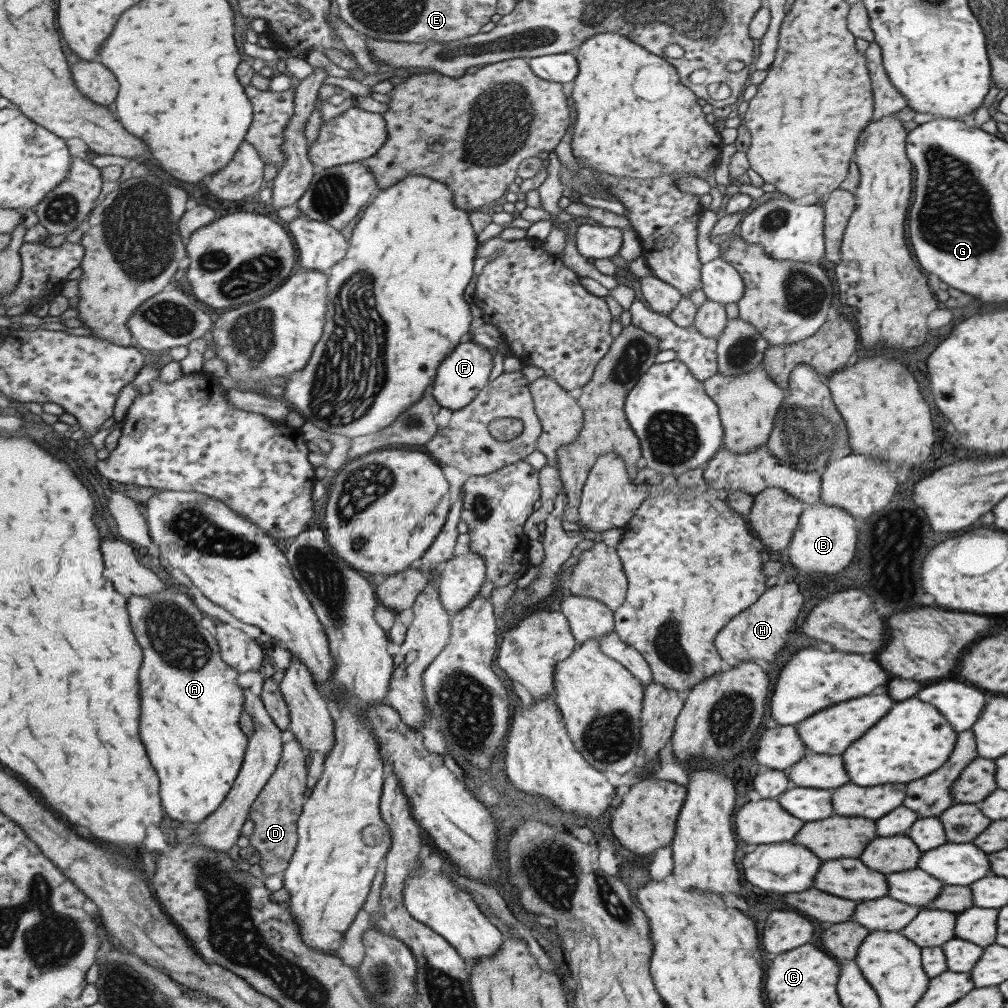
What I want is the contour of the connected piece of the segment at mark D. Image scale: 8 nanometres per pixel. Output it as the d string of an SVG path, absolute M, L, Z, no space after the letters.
M297 739L289 740L282 744L282 751L279 762L258 796L253 801L247 812L247 819L253 821L255 829L247 836L249 844L259 854L259 866L265 878L270 874L282 874L287 867L287 863L296 847L296 820L302 811L304 803L303 791L307 769L305 760L309 756L306 754Z

